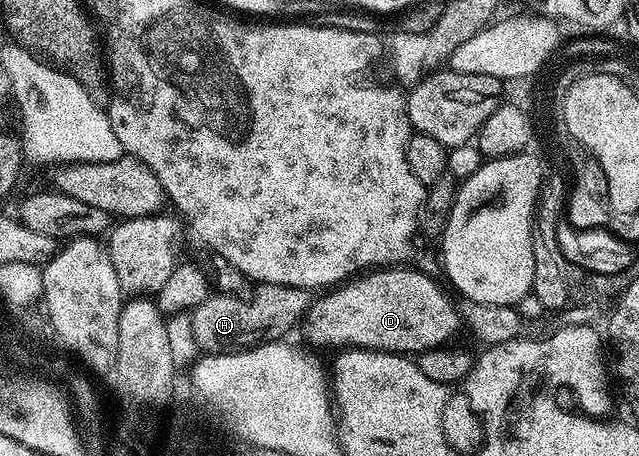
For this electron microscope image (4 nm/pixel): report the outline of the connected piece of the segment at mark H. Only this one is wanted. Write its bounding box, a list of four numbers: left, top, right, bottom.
[190,283,313,353]

